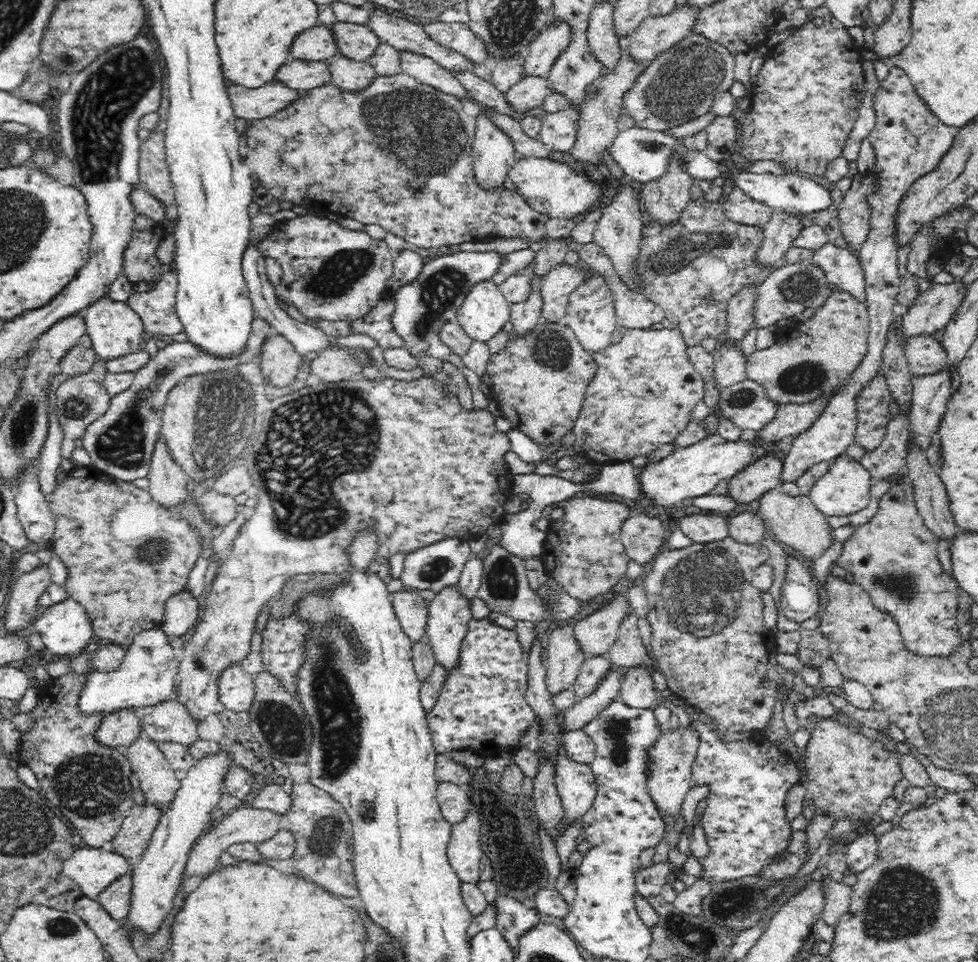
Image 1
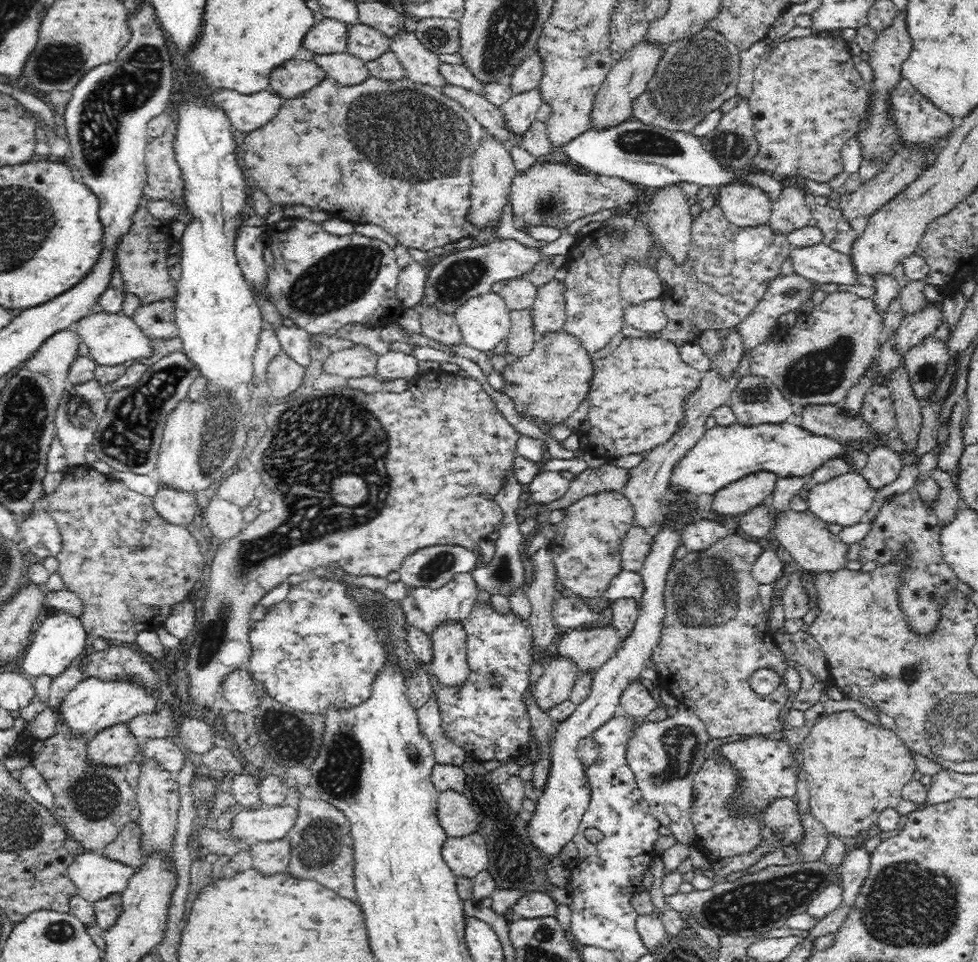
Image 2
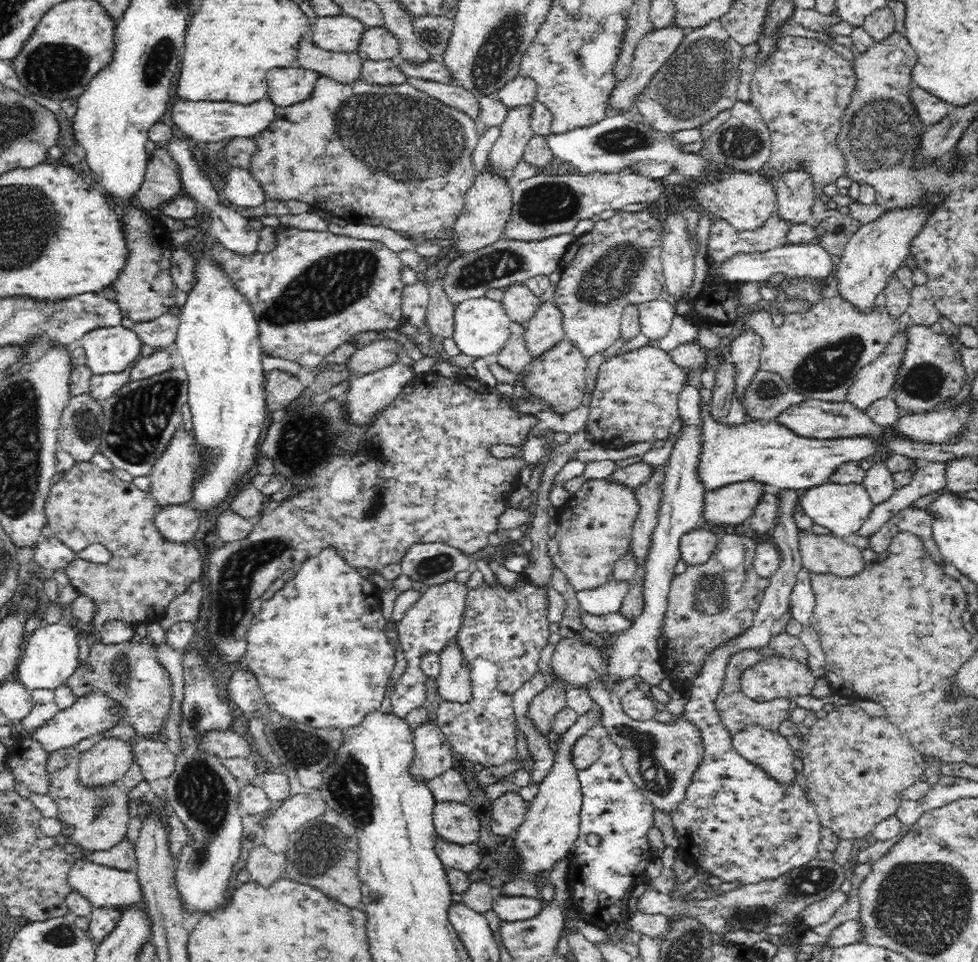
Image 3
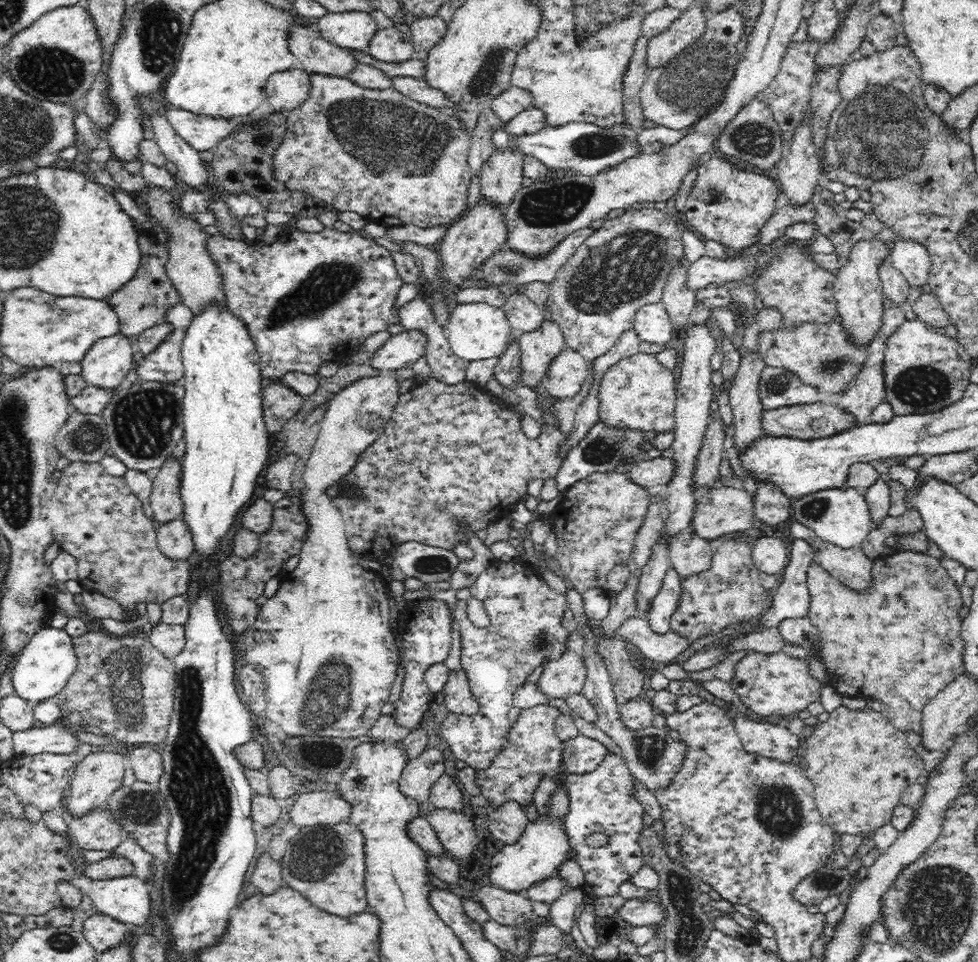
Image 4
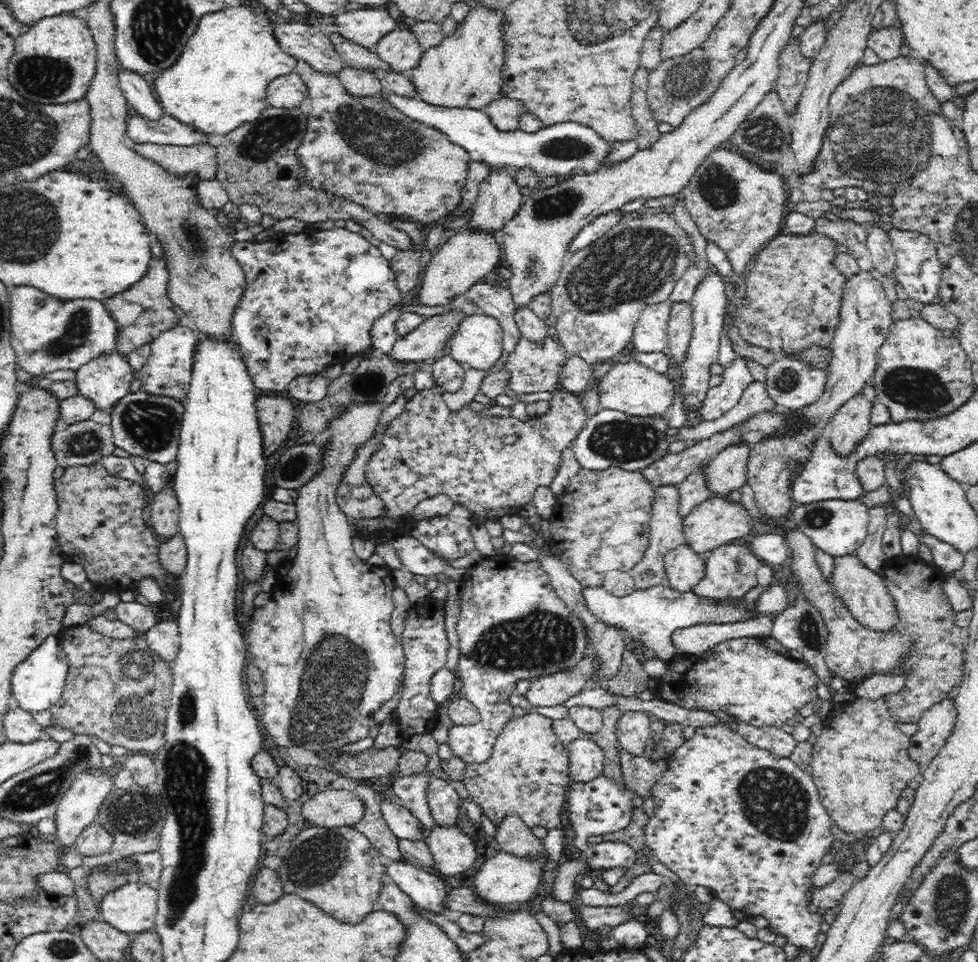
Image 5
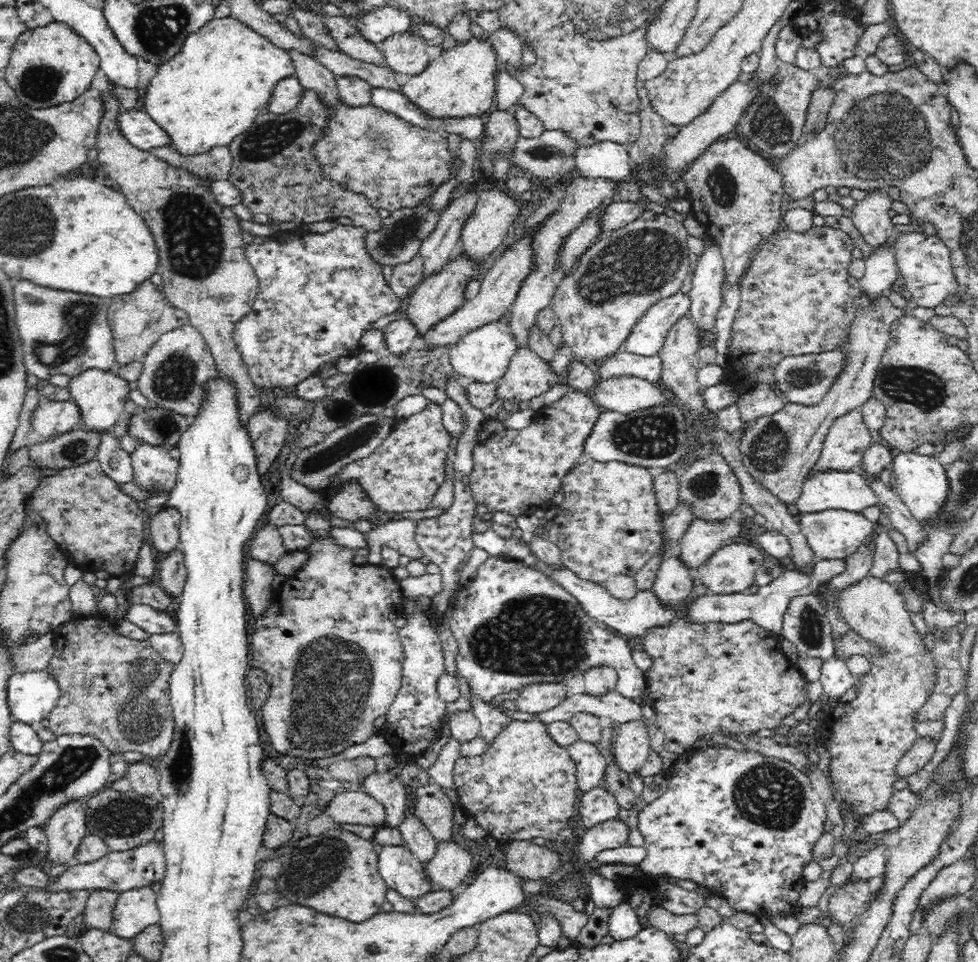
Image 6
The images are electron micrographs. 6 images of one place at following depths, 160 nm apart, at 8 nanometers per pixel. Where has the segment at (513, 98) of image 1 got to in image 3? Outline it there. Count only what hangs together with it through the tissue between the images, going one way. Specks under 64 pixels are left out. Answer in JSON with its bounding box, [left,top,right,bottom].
[489,102,535,178]

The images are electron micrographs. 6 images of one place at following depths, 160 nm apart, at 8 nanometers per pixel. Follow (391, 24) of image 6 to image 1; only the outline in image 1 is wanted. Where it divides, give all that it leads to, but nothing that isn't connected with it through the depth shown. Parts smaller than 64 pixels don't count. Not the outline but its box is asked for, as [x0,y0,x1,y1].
[292,25,336,61]

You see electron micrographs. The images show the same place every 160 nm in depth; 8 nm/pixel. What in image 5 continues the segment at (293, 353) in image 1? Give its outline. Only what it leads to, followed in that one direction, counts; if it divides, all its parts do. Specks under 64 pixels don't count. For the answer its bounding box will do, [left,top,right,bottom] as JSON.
[257,393,293,457]

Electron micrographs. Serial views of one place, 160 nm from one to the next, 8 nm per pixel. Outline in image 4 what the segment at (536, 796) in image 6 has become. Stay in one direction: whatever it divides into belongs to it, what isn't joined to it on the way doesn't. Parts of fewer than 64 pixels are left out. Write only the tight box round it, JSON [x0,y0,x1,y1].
[476,702,563,808]

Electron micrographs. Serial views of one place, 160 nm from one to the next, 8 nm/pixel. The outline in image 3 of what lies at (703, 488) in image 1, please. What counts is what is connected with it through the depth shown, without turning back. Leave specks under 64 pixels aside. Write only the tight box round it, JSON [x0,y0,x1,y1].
[695,414,878,491]

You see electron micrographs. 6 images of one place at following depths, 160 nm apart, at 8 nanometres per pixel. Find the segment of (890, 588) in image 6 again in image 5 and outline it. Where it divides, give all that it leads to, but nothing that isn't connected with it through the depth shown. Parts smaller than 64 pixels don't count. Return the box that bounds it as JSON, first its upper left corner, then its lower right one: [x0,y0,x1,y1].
[808,554,923,835]

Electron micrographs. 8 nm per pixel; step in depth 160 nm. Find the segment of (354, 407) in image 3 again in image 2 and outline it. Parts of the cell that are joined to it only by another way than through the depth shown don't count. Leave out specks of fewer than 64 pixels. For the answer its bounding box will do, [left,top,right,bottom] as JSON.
[377,350,420,381]

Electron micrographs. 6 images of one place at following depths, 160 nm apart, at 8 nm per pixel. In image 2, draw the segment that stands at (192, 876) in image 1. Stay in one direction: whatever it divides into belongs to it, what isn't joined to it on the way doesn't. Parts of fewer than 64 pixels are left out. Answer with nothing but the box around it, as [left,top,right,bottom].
[229,806,296,843]

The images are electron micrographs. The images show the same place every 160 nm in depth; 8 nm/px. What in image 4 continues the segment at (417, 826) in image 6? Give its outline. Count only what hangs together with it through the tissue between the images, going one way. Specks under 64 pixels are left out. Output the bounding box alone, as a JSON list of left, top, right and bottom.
[401,743,444,817]

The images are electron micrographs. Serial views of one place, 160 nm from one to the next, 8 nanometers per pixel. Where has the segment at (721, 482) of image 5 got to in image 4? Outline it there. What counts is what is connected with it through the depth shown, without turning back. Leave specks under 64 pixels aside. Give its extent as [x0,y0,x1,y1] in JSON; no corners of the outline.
[729,345,767,448]

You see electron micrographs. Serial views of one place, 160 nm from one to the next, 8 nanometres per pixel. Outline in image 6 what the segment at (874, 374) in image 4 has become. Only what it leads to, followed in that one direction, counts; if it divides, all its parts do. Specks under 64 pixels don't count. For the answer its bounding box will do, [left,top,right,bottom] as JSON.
[809,408,875,476]

